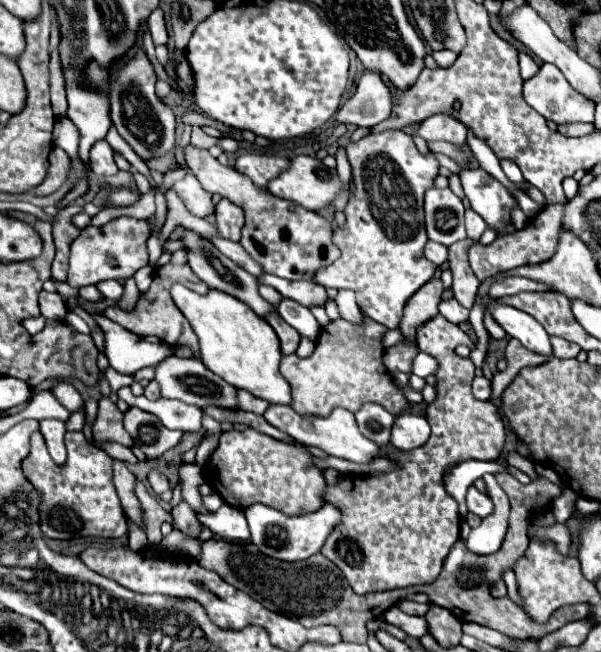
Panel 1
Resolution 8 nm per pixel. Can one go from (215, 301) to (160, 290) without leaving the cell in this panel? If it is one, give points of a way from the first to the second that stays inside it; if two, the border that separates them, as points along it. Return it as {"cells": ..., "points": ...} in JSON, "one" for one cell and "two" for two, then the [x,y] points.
{"cells":"two","points":[[198,338],[189,325],[187,318],[176,306],[171,295],[171,289],[174,284],[183,284],[186,288],[201,295],[206,295],[211,289]]}

